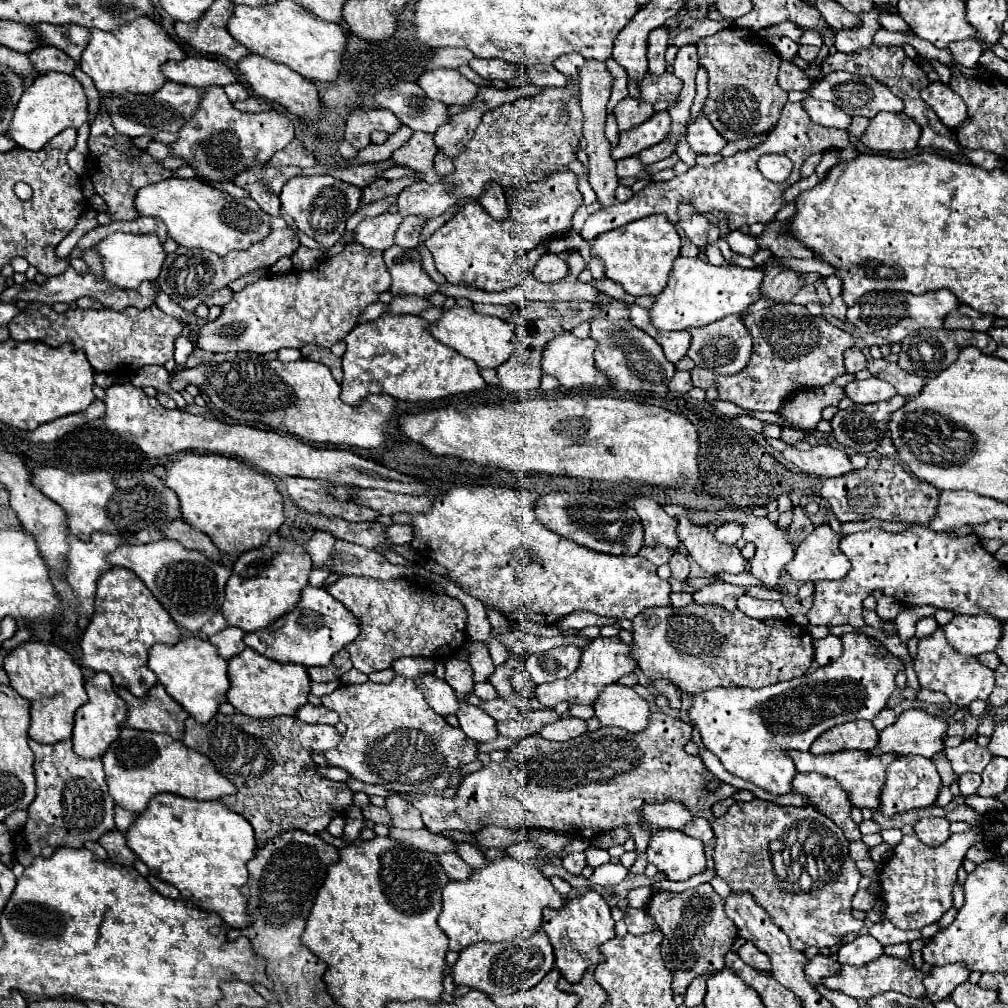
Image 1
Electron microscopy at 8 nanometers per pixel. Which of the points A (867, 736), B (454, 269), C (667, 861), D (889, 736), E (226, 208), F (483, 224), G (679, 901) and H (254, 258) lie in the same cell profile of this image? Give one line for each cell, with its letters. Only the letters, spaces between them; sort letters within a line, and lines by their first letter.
A
B F
C
D
E
G
H

